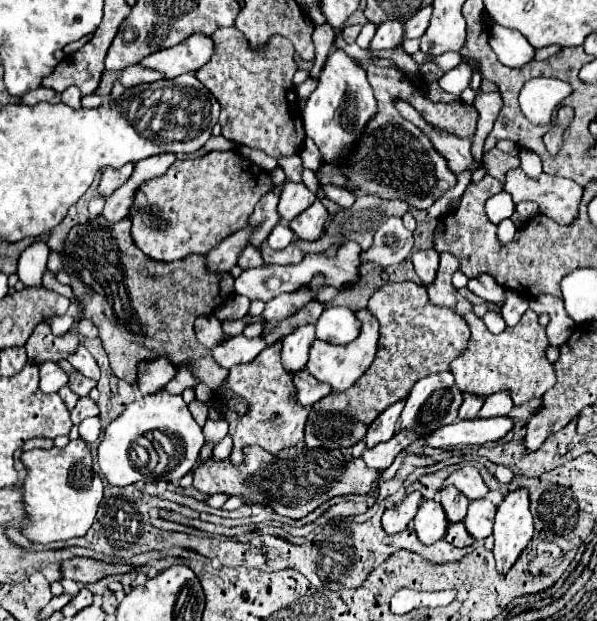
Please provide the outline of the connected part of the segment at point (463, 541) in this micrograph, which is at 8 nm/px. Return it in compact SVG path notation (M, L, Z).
M463 521L457 523L457 525L449 525L445 539L447 539L451 545L455 545L455 547L467 547L467 545L473 543L473 539L469 537Z

